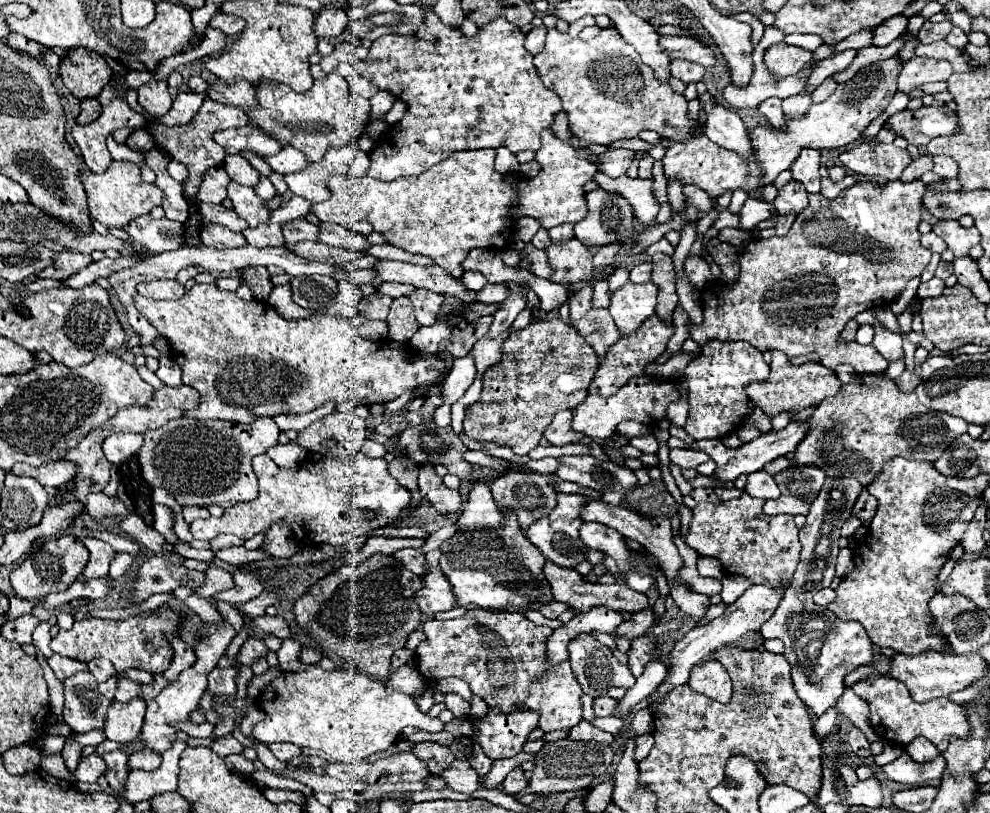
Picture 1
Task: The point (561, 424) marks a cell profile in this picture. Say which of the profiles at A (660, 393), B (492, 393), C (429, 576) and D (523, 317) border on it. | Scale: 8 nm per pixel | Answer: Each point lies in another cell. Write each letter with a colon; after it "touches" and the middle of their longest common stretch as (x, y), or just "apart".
A: touches (572, 427)
B: touches (553, 418)
C: apart
D: apart

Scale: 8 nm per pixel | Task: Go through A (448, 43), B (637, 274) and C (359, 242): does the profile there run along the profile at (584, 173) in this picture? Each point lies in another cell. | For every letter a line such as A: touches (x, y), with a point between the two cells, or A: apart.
A: touches (430, 167)
B: apart
C: touches (336, 223)

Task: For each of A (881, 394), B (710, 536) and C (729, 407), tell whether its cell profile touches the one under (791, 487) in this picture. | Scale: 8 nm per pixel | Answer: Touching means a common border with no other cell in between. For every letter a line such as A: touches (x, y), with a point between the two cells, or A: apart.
A: touches (811, 465)
B: touches (775, 514)
C: apart

